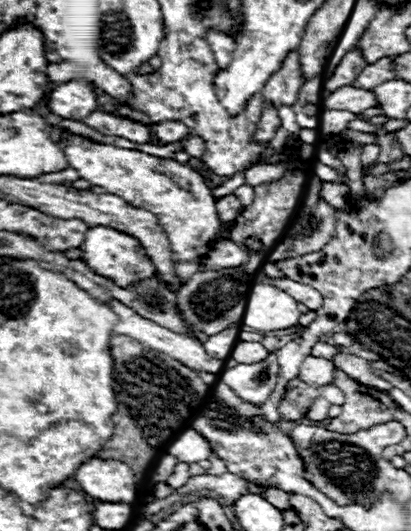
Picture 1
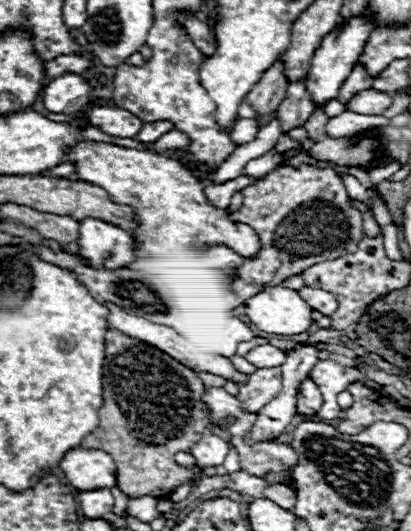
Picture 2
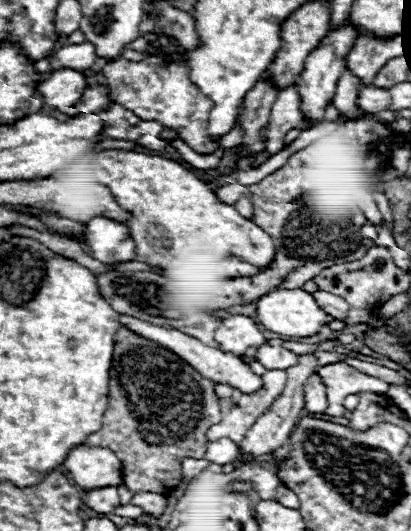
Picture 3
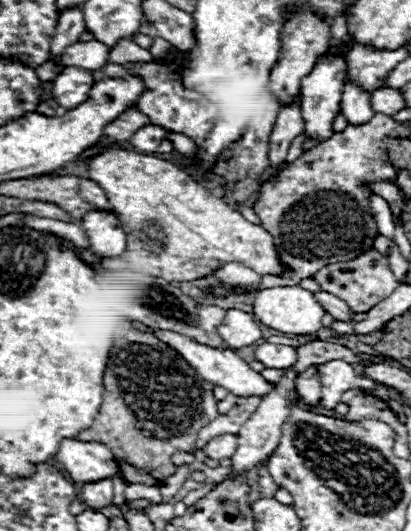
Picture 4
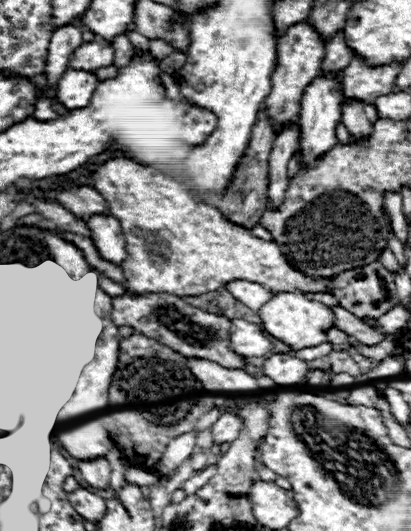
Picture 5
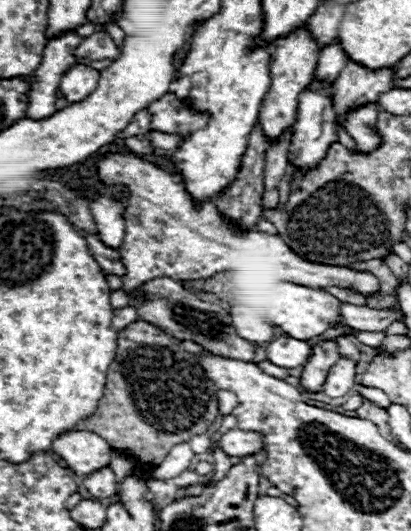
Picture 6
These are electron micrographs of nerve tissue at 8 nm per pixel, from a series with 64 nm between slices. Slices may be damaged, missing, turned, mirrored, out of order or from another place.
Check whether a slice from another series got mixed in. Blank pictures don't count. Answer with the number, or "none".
none

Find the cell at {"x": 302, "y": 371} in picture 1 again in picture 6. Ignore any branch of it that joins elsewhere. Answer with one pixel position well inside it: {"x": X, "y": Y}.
{"x": 340, "y": 379}

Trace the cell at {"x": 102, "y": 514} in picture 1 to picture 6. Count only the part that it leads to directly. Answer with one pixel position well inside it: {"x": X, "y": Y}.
{"x": 102, "y": 485}

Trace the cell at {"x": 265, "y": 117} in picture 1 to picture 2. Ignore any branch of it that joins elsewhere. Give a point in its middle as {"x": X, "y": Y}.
{"x": 246, "y": 130}

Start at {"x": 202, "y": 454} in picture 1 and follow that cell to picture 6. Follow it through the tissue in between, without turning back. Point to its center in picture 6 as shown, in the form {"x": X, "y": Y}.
{"x": 235, "y": 443}

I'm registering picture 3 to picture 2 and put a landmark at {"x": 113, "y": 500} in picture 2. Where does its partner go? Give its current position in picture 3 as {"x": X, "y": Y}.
{"x": 119, "y": 502}

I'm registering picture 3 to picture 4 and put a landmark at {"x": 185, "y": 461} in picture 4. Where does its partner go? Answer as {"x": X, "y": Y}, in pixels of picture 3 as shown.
{"x": 191, "y": 463}

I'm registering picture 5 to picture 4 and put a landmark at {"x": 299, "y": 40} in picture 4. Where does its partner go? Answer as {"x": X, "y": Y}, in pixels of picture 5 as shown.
{"x": 300, "y": 45}

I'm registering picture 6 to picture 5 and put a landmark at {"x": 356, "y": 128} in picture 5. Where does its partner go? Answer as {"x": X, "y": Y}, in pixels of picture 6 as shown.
{"x": 355, "y": 122}

